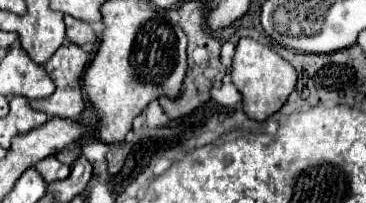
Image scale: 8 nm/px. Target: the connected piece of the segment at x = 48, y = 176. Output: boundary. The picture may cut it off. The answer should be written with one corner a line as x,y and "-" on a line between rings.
48,157
44,161
40,161
36,165
36,171
44,177
46,183
52,183
52,181
60,181
60,179
66,179
70,175
70,167
60,163
56,157

